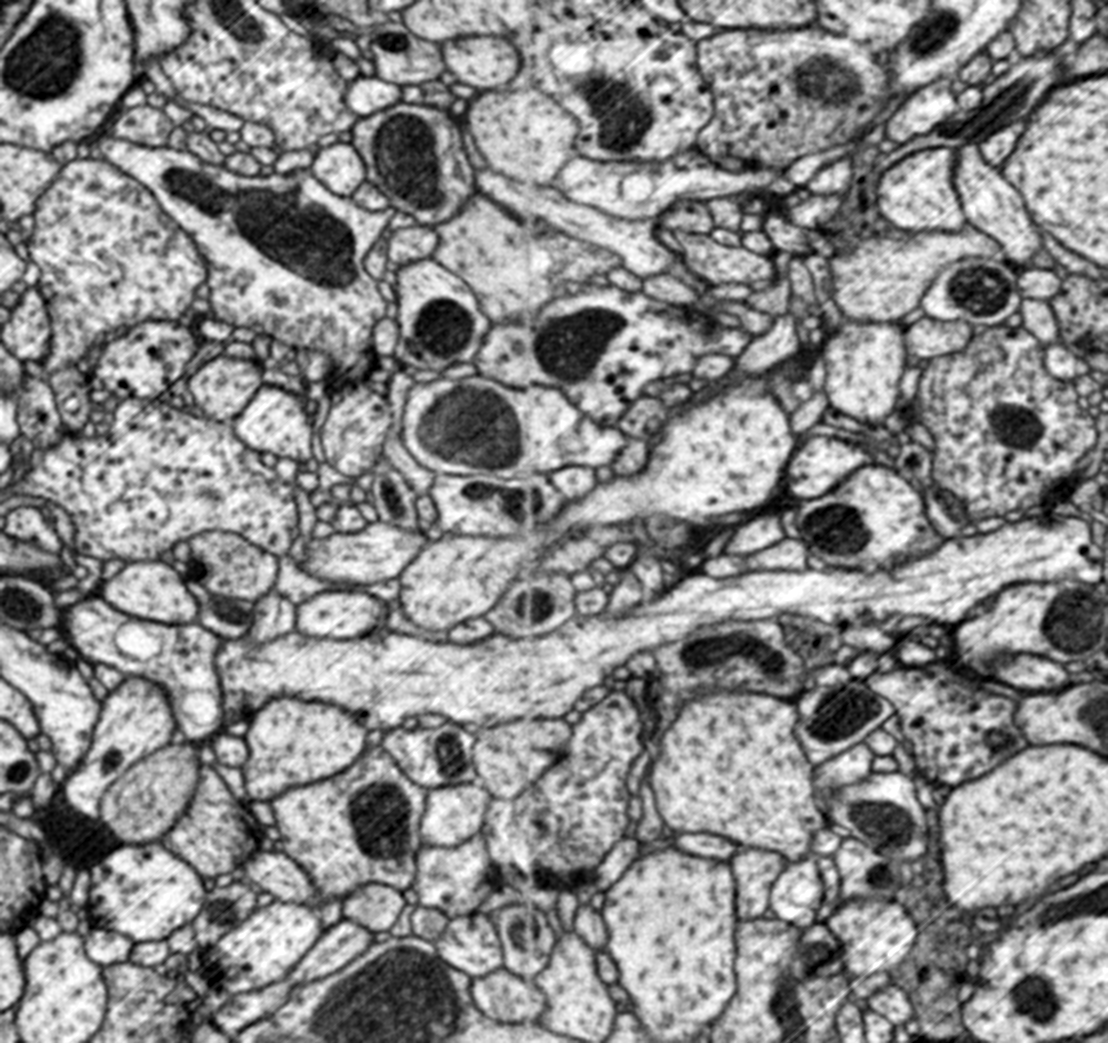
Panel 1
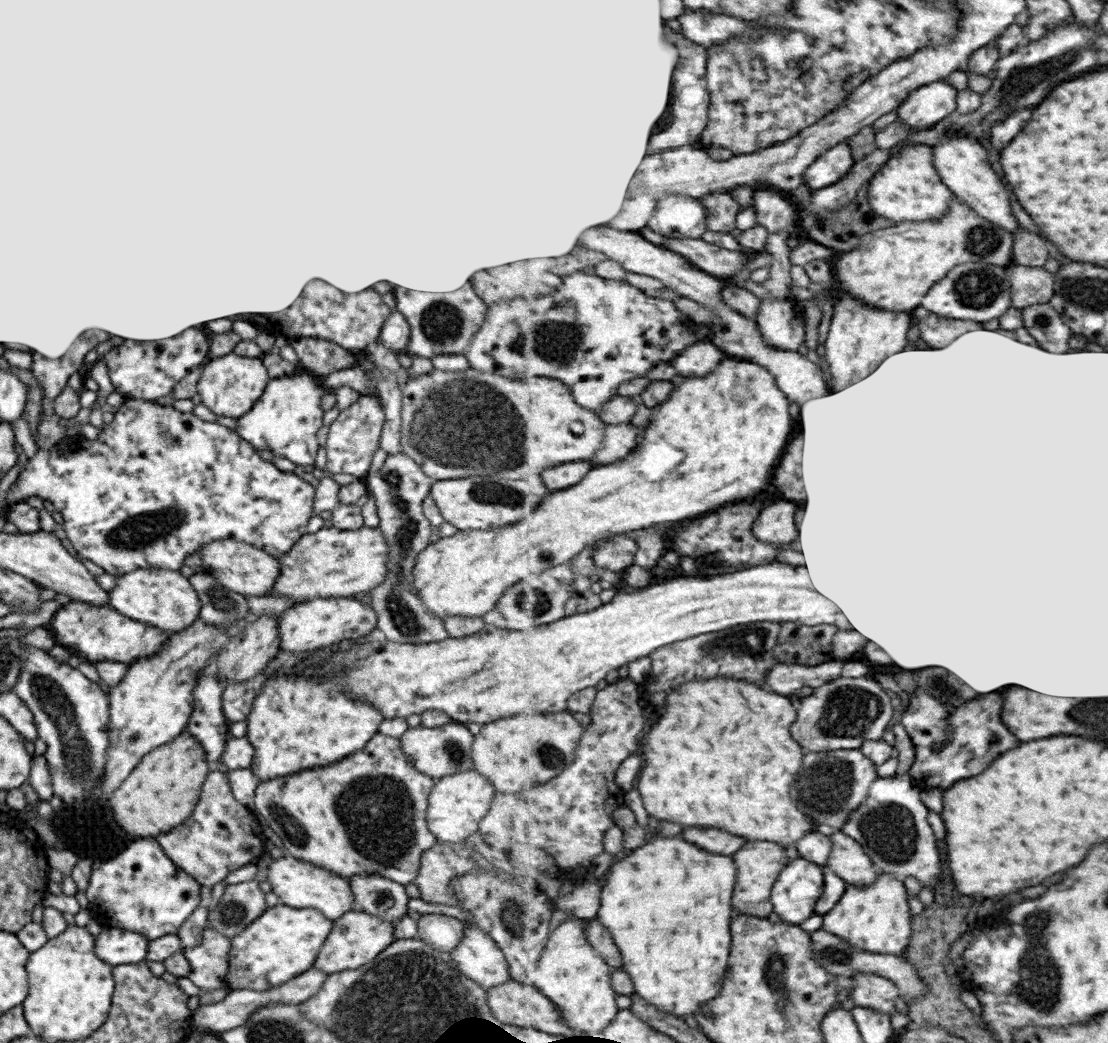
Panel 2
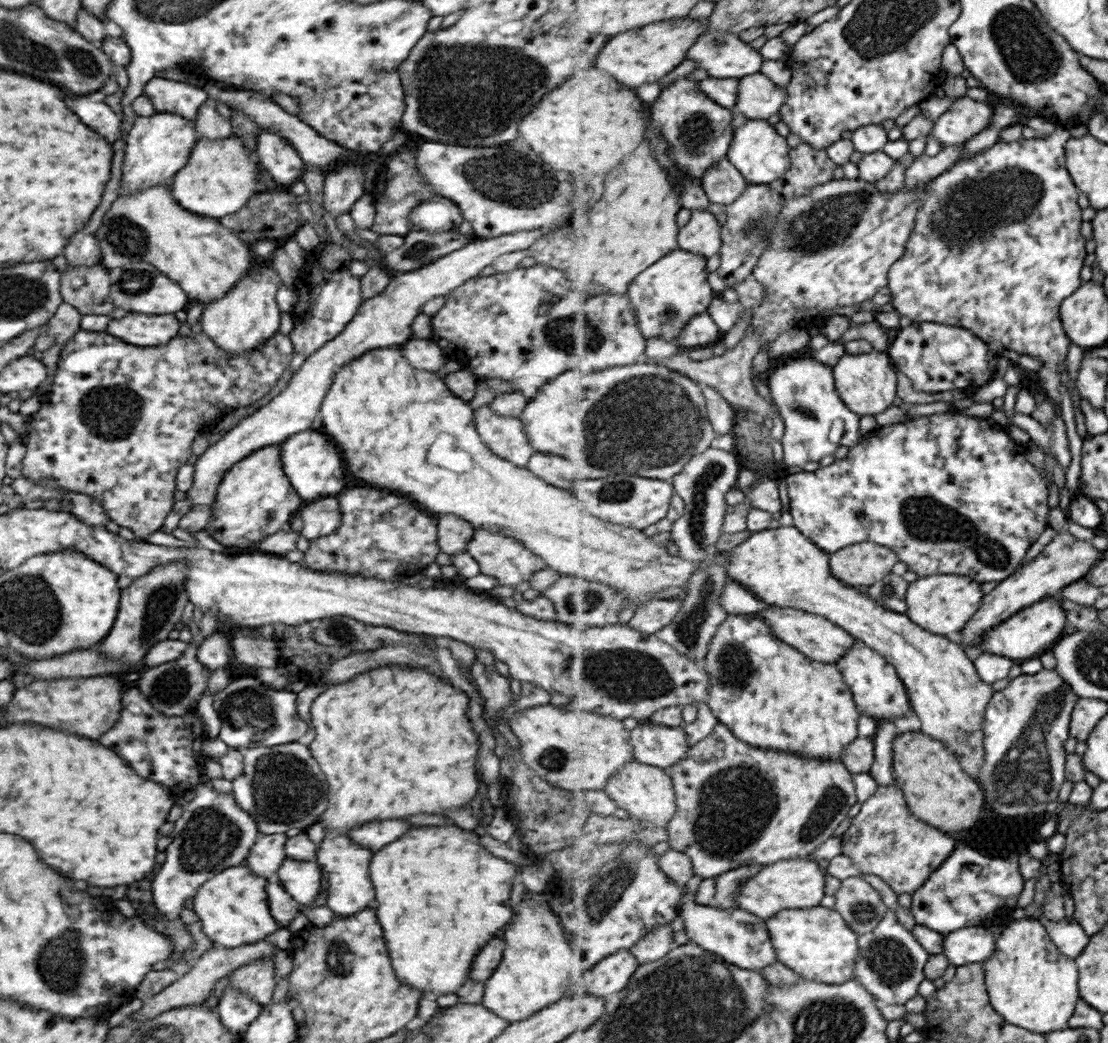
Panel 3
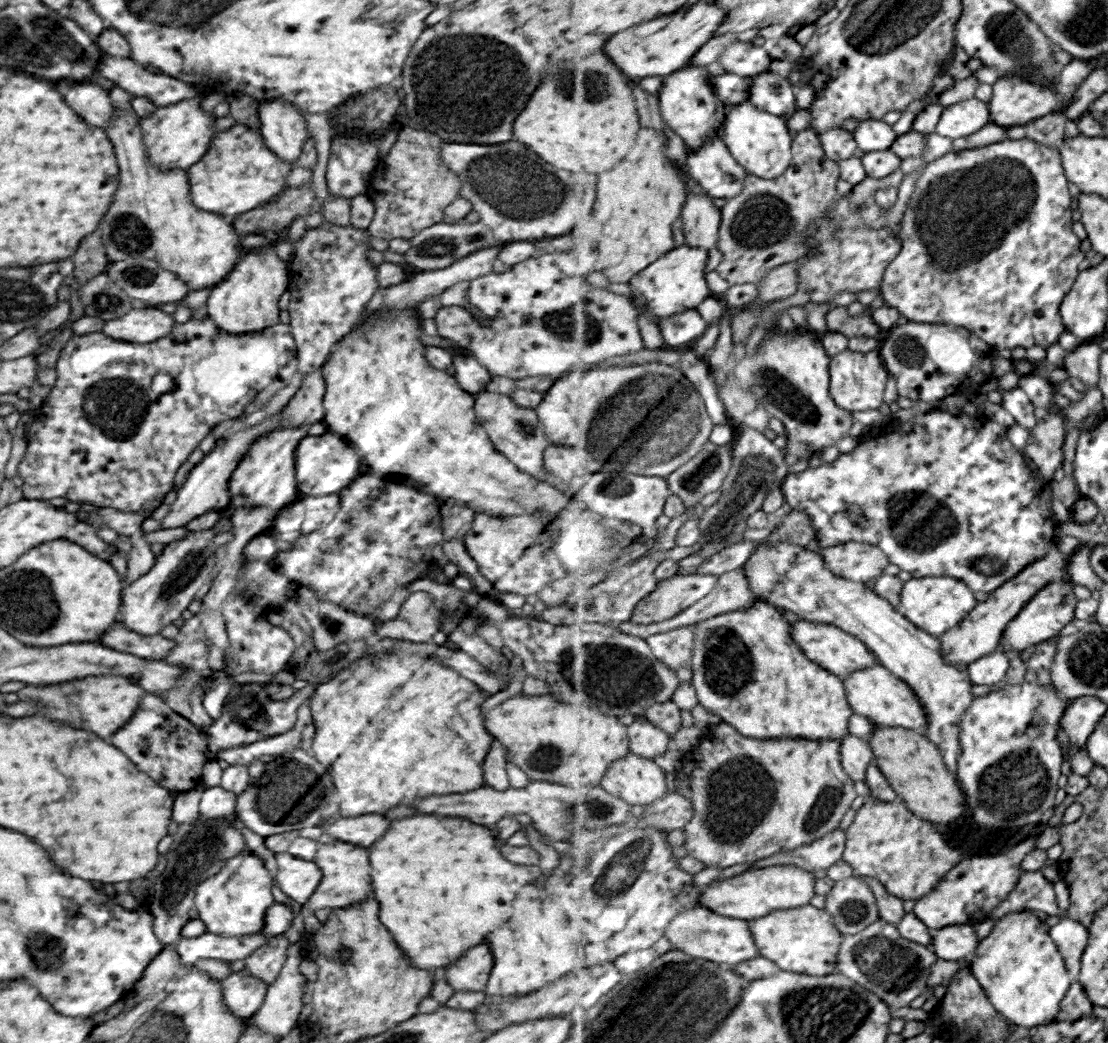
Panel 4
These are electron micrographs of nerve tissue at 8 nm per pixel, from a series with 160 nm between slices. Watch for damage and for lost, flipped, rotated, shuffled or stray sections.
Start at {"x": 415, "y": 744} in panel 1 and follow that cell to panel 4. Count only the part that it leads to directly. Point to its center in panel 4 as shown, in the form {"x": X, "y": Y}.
{"x": 645, "y": 740}

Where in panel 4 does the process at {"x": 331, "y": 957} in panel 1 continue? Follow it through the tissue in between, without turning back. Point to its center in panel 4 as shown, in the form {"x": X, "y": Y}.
{"x": 698, "y": 932}

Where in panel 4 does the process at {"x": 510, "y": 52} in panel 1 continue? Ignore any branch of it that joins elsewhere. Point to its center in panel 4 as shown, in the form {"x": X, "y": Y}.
{"x": 670, "y": 48}

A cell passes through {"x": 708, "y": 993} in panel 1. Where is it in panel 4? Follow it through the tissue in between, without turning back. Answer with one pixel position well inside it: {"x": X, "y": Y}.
{"x": 440, "y": 886}

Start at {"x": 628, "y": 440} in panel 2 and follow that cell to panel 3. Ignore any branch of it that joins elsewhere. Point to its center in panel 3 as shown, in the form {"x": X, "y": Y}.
{"x": 503, "y": 436}

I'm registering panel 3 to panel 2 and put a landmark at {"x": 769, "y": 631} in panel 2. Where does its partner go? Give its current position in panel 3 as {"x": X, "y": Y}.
{"x": 338, "y": 631}

